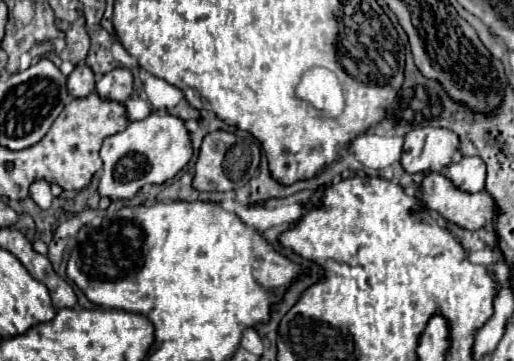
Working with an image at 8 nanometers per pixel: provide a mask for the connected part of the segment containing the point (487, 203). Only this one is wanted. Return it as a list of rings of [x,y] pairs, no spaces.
[[[427,173],[421,181],[421,197],[423,197],[423,207],[427,211],[439,213],[443,219],[463,227],[463,229],[481,229],[485,225],[489,225],[495,217],[497,217],[497,205],[495,199],[483,189],[479,193],[467,193],[461,191],[459,187],[455,187],[445,175],[441,173]]]

